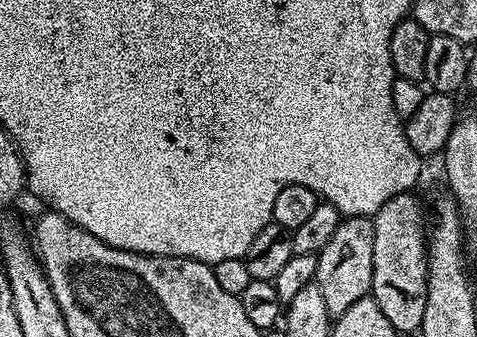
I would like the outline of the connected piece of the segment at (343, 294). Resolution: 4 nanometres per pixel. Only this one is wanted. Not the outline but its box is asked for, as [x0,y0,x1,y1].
[317,215,375,317]

